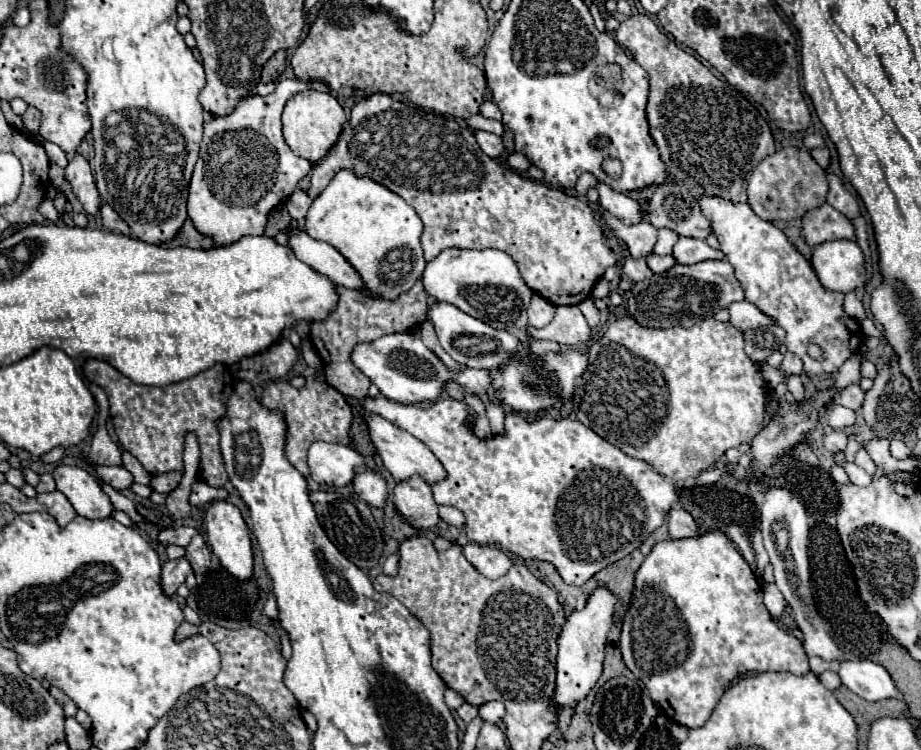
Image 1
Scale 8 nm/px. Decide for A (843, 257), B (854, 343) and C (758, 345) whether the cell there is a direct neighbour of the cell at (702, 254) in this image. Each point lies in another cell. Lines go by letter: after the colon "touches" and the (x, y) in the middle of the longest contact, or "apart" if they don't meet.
A: apart
B: touches (724, 252)
C: apart

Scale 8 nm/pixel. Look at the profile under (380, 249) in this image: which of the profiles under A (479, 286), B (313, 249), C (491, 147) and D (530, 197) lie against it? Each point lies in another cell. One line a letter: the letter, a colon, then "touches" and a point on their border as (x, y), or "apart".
A: touches (423, 270)
B: touches (341, 255)
C: apart
D: touches (391, 191)

